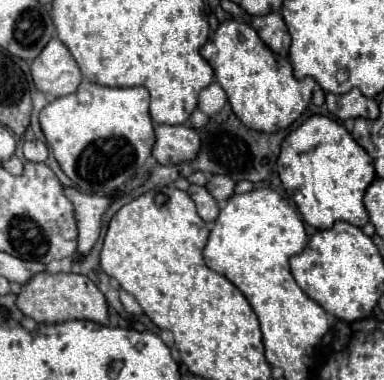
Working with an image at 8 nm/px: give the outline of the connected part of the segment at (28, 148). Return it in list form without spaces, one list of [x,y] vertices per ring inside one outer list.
[[[37,139],[35,141],[25,141],[23,143],[23,155],[25,155],[27,161],[41,163],[41,161],[47,159],[49,149],[47,149],[47,145],[43,141],[37,141]]]

